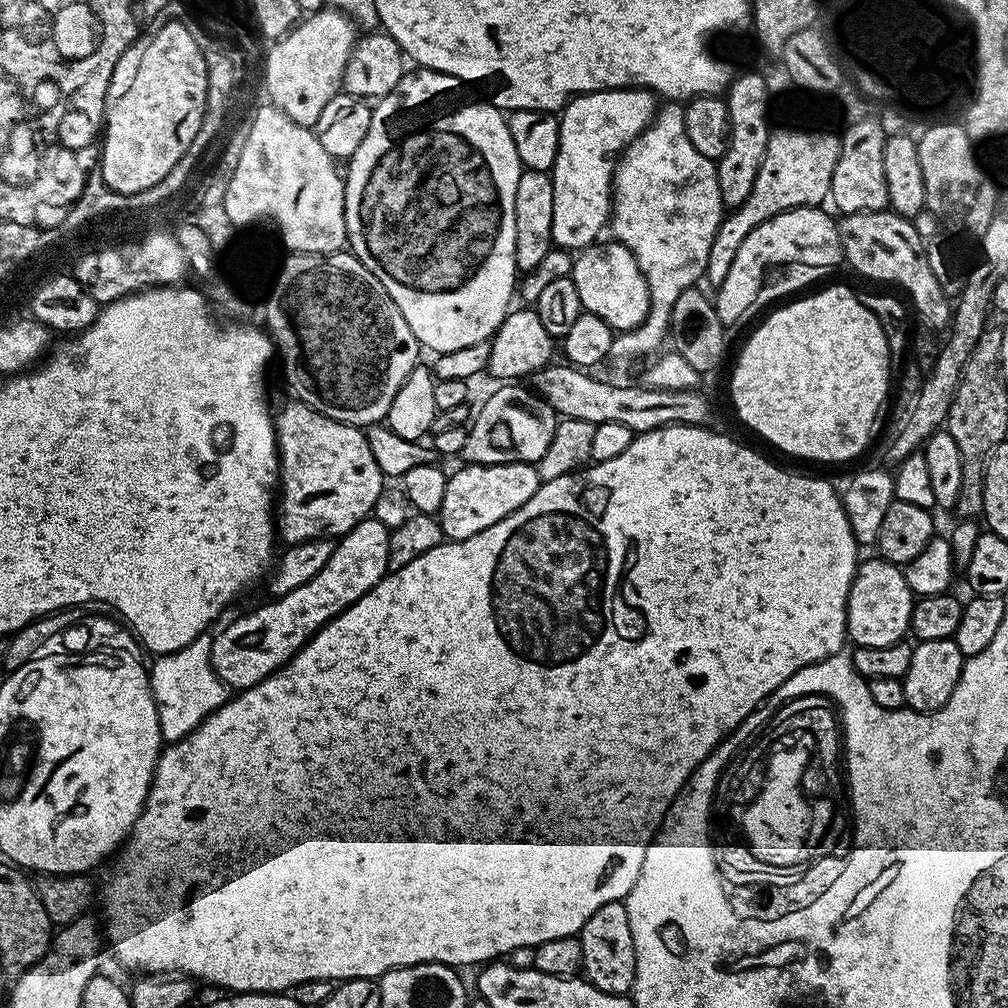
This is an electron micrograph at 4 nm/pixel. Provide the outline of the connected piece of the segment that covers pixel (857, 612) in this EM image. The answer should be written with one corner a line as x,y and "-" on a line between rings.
881,558
861,559
856,565
846,602
847,639
858,648
896,644
909,635
913,603
914,597
901,565

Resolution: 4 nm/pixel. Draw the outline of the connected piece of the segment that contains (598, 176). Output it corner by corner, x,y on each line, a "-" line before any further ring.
610,88
602,92
588,92
585,96
575,96
573,100
568,101
559,113
560,133
558,134
558,154
556,161
550,173
554,182
554,222
552,223
552,242
557,249
560,250
583,250
590,244
597,243
600,231
607,229
610,224
612,215
612,190
614,187
614,161
619,157
620,153
628,147
638,134
642,134
642,130
647,128
652,122
653,116
658,111
658,97
655,92
648,91
647,88

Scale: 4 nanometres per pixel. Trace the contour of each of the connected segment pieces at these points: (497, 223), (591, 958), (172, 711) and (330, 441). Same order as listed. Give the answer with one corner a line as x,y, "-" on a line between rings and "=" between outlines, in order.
415,70
415,71
416,71
416,72
412,72
412,71
409,71
409,72
408,72
408,73
407,73
407,74
405,74
405,76
404,76
404,77
402,77
402,78
401,78
401,80
400,80
400,81
399,81
399,82
398,82
398,86
394,86
394,90
390,90
390,94
386,94
386,95
385,95
385,96
383,96
383,98
382,98
382,99
381,99
381,100
377,100
377,101
375,101
375,104
374,104
374,107
373,107
373,110
372,110
372,117
371,117
371,118
370,118
370,130
366,130
366,138
362,138
362,146
358,146
358,150
354,150
354,154
353,154
353,155
352,155
352,156
351,156
351,157
350,157
350,159
349,159
349,160
348,160
348,161
347,161
347,164
346,164
346,165
347,165
347,168
348,168
348,177
347,177
347,179
345,179
345,180
344,180
344,213
345,213
345,214
346,214
346,230
347,230
347,231
348,231
348,243
347,243
347,247
348,247
348,248
349,248
349,249
350,249
350,251
351,251
351,253
352,253
352,255
354,255
354,256
356,256
356,257
358,257
358,259
360,259
360,261
361,261
361,262
362,262
362,266
366,266
366,270
370,270
370,274
374,274
374,278
378,278
378,282
382,282
382,286
383,286
383,287
384,287
384,289
385,289
385,290
386,290
386,294
390,294
390,298
391,298
391,299
392,299
392,301
393,301
393,302
394,302
394,306
398,306
398,310
402,310
402,318
406,318
406,322
407,322
407,323
408,323
408,325
409,325
409,326
410,326
410,330
411,330
411,331
412,331
412,332
413,332
413,334
414,334
414,335
415,335
415,336
416,336
416,340
417,340
417,342
419,342
419,343
420,343
420,344
421,344
421,346
423,346
423,347
424,347
424,348
425,348
425,349
427,349
427,351
428,351
428,348
429,348
429,350
430,350
430,351
432,351
432,354
439,354
439,353
441,353
441,352
449,352
449,351
450,351
450,350
462,350
462,346
474,346
474,345
475,345
475,344
477,344
477,343
478,343
478,342
482,342
482,341
483,341
483,340
486,340
486,341
491,341
491,339
492,339
492,337
493,337
493,336
495,336
495,334
496,334
496,331
497,331
497,330
498,330
498,329
500,329
500,323
501,323
501,322
503,322
503,320
504,320
504,318
505,318
505,316
507,316
507,315
508,315
508,313
509,313
509,311
510,311
510,309
511,309
511,308
512,308
512,307
513,307
513,304
512,304
512,296
513,296
513,300
514,300
514,293
515,293
515,292
516,292
516,291
517,291
517,288
518,288
518,269
517,269
517,267
516,267
516,227
515,227
515,226
514,226
514,194
515,194
515,193
516,193
516,191
517,191
517,190
518,190
518,178
519,178
519,177
520,177
520,174
521,174
521,171
522,171
522,165
521,165
521,162
520,162
520,159
519,159
519,158
518,158
518,150
514,150
514,138
510,138
510,130
509,130
509,129
508,129
508,122
507,122
507,119
506,119
506,116
505,116
505,113
504,113
504,112
503,112
503,111
501,111
501,109
499,109
499,108
497,108
497,107
496,107
496,105
495,105
495,104
493,104
493,103
491,103
491,102
489,102
489,101
488,101
488,100
487,100
487,99
484,99
484,100
485,100
485,101
484,101
484,100
467,100
467,98
466,98
466,97
464,97
464,92
463,92
463,90
464,90
464,91
465,91
465,89
464,89
464,88
463,88
463,87
462,87
462,84
461,84
461,81
458,81
458,80
456,80
456,79
454,79
454,77
452,77
452,76
447,76
447,75
446,75
446,74
442,74
442,73
441,73
441,72
430,72
430,71
427,71
427,70
=
615,900
606,906
598,906
598,910
590,914
578,935
582,942
583,975
588,983
615,996
631,993
636,977
636,951
630,918
623,902
=
205,634
182,646
182,650
157,655
153,659
156,661
150,664
150,683
158,710
161,741
186,738
210,713
230,699
228,685
218,678
218,674
214,674
214,666
210,662
211,649
212,636
=
288,398
280,409
275,409
274,427
278,449
279,492
274,528
285,545
345,536
350,529
358,526
360,520
367,520
373,515
372,507
379,502
384,492
386,478
378,470
374,454
370,454
367,435
357,425
332,420
315,412
301,400

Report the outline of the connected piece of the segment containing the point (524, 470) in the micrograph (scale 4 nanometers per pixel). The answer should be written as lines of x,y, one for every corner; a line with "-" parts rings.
468,464
449,475
438,513
440,528
449,540
465,540
486,526
494,526
522,507
541,486
534,464

